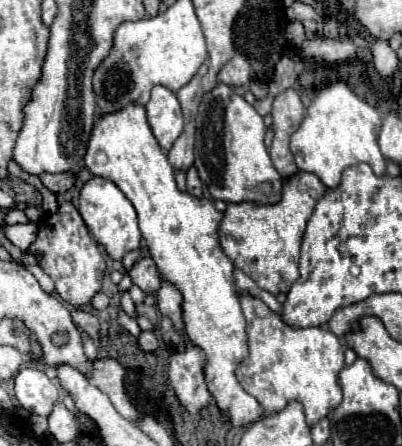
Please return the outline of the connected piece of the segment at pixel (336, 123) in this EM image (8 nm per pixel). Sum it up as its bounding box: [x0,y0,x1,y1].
[290,81,386,189]

